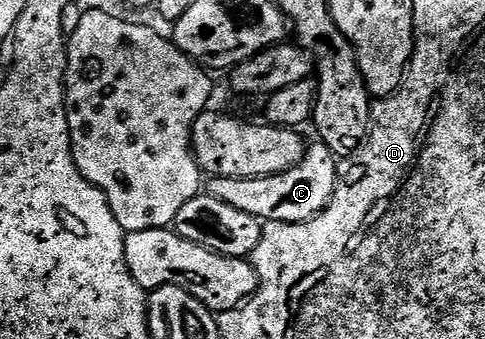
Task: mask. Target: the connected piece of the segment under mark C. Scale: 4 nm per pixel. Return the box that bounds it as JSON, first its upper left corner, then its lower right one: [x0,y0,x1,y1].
[208,141,338,223]

